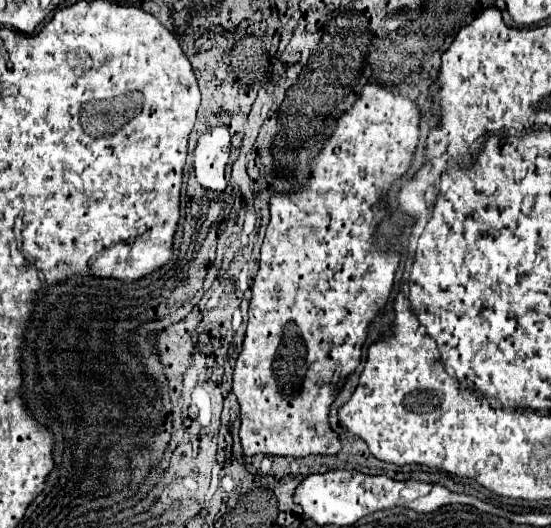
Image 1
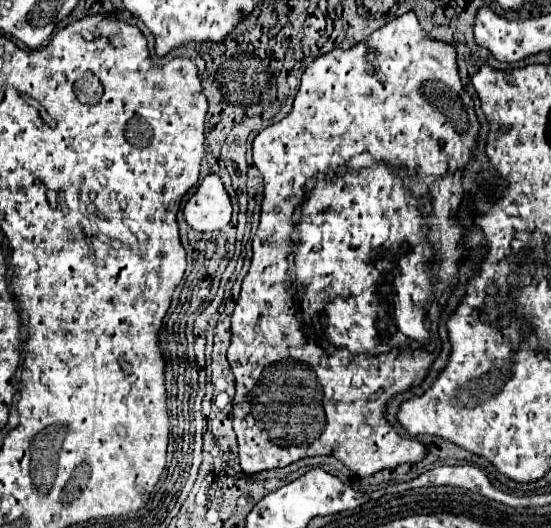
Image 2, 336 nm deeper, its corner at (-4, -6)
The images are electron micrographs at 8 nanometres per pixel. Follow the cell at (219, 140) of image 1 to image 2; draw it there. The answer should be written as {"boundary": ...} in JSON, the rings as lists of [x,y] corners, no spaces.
{"boundary":[[[208,174],[196,194],[184,206],[184,218],[188,226],[202,232],[222,230],[232,216],[232,204],[222,180],[216,174]]]}

